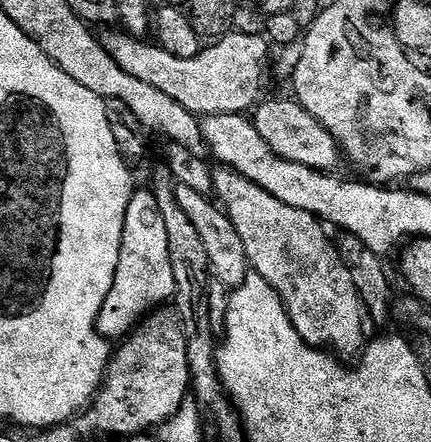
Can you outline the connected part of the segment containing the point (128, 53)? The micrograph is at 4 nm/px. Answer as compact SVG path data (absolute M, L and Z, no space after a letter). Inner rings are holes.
M124 30L106 31L109 33L106 36L102 35L100 42L107 50L107 54L111 54L111 58L115 58L115 62L123 70L127 70L127 74L155 86L155 90L163 90L167 98L179 102L179 106L183 106L194 116L204 118L215 114L235 114L236 112L245 114L262 99L261 87L265 84L265 67L269 64L271 45L264 35L248 36L245 32L237 31L230 31L216 42L210 43L213 44L210 48L209 45L202 47L195 56L176 56L156 43L148 44L150 42L148 39L131 36Z

